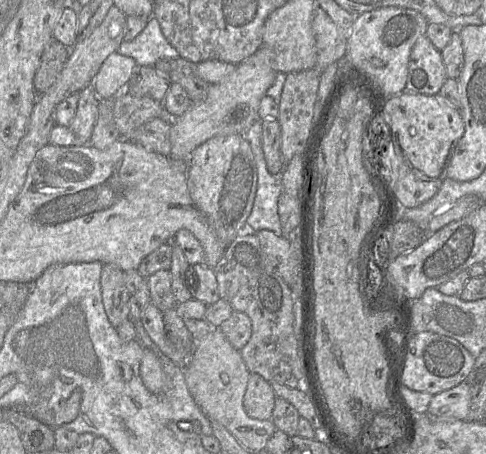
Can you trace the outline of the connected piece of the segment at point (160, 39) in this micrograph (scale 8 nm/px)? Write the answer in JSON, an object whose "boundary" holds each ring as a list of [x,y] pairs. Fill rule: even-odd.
{"boundary":[[[151,17],[146,27],[132,41],[122,41],[120,54],[135,59],[137,65],[154,66],[160,59],[172,59],[180,56],[164,36],[157,18]]]}

